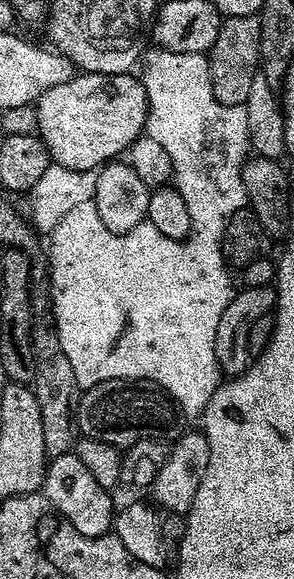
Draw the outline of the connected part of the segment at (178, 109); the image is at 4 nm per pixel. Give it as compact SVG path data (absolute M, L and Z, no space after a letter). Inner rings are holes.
M164 48L158 50L148 51L145 56L145 64L147 60L147 69L141 73L141 79L145 90L147 91L147 127L146 131L163 147L164 150L169 153L169 158L173 162L173 170L175 171L173 177L173 186L178 190L179 193L185 198L185 206L189 206L189 218L191 219L191 233L188 234L185 240L170 240L165 238L165 234L160 232L149 230L146 223L138 224L133 230L128 232L114 232L109 230L101 222L101 214L97 214L95 205L92 202L82 202L79 206L73 208L69 211L69 214L65 215L65 218L61 219L61 222L57 223L57 226L51 233L49 233L49 240L51 240L51 264L49 263L49 294L59 294L61 296L61 318L67 320L67 324L71 324L69 320L73 320L73 324L77 322L85 322L87 326L91 326L91 330L95 330L95 336L97 336L97 348L101 352L101 374L97 374L95 378L103 378L103 382L109 382L110 380L142 380L149 384L156 384L159 388L165 389L168 396L175 401L178 411L182 413L184 417L195 416L195 418L202 417L203 411L207 409L207 403L209 398L213 398L213 394L220 386L221 383L221 373L219 370L219 359L215 353L215 339L217 338L217 322L221 322L221 314L225 314L225 306L229 306L229 302L235 297L237 288L236 285L231 285L231 272L232 269L228 267L225 263L225 257L223 254L223 235L225 234L225 226L229 222L229 218L233 218L233 214L237 214L237 210L241 210L247 204L247 195L245 194L245 182L243 181L243 166L245 161L249 156L249 143L247 137L247 124L246 124L246 110L244 105L238 104L237 106L225 106L221 104L217 97L213 94L213 82L211 81L211 62L210 59L202 52L190 52L189 54L177 54L176 52L170 52Z

